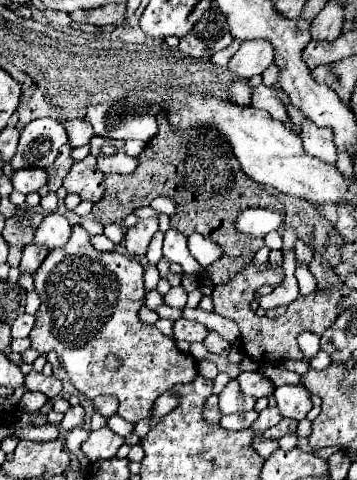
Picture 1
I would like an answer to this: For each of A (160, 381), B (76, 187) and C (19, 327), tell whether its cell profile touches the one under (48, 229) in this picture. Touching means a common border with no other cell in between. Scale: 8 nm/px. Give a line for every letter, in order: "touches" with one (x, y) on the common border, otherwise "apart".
A: touches (66, 243)
B: apart
C: apart

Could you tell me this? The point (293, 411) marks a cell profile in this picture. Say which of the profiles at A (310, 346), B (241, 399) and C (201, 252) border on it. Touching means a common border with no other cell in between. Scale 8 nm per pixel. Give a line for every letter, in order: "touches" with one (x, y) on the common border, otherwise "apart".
A: apart
B: apart
C: apart

